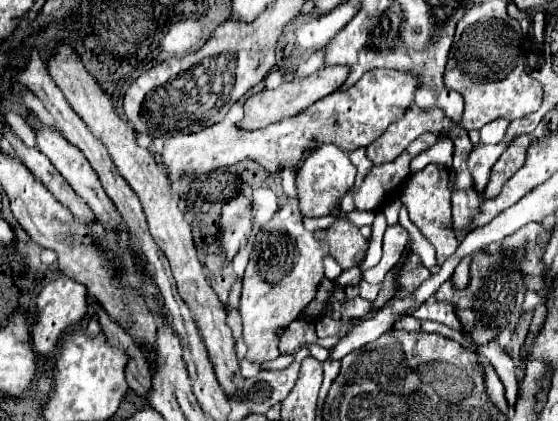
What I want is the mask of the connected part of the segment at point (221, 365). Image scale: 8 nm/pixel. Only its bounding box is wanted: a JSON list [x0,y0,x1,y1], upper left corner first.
[48,44,240,396]

